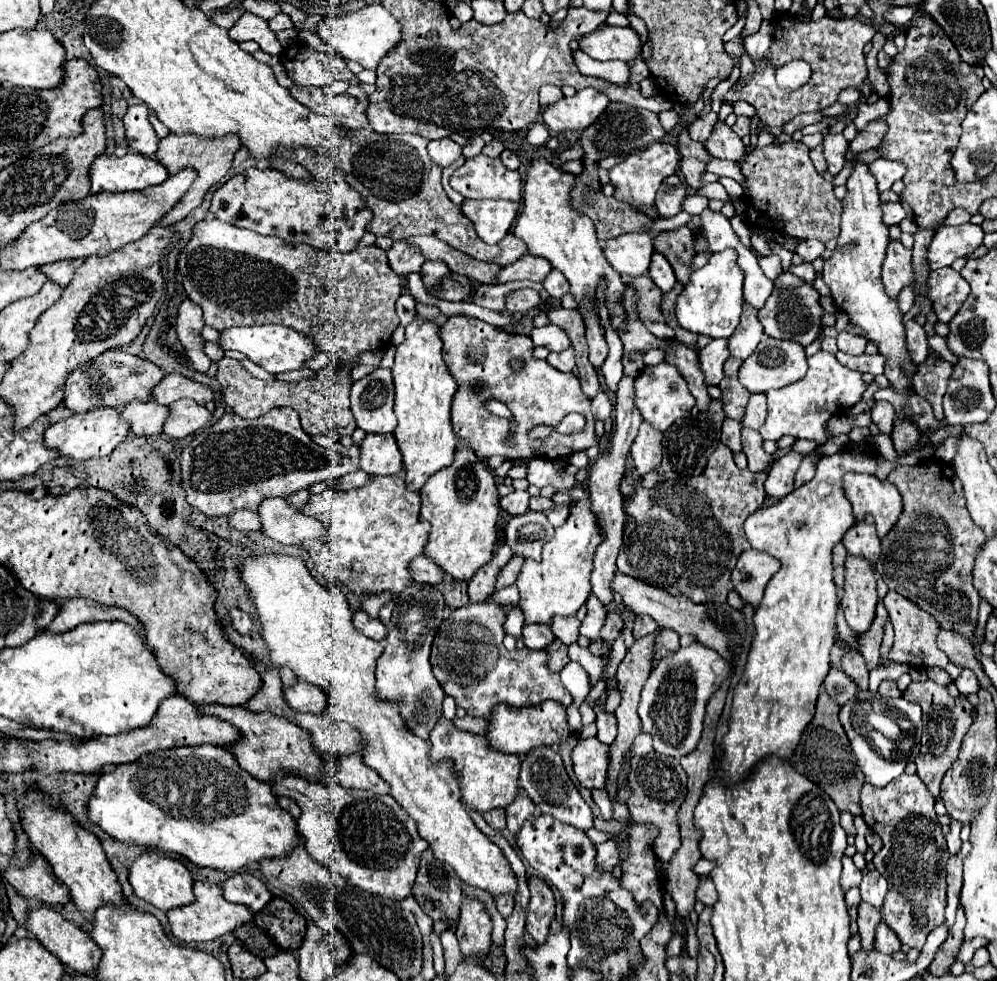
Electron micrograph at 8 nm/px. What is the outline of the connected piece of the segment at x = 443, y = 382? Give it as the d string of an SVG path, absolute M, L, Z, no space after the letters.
M417 316L405 328L405 340L397 346L393 364L397 414L397 428L393 434L403 452L405 480L411 490L421 490L433 472L451 464L457 448L457 438L451 426L451 404L457 392L457 380L445 366L439 328L441 324L437 320L427 322Z

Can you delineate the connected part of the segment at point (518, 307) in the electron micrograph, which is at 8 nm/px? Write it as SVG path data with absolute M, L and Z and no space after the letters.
M531 288L515 290L513 294L507 296L507 310L509 310L509 312L527 314L527 312L535 310L539 304L541 304L539 292L537 292L537 290L531 290Z

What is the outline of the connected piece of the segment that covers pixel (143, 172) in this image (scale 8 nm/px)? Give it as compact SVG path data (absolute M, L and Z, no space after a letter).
M129 152L121 158L101 154L91 166L91 192L131 192L161 184L169 176L167 168L153 156Z

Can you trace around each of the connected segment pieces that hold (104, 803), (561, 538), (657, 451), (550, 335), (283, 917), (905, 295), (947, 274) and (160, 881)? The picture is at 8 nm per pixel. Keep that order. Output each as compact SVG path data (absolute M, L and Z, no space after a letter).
M185 746L145 754L139 760L105 770L89 800L89 818L109 836L127 842L163 848L167 854L181 854L195 866L233 874L265 858L289 856L303 838L297 832L295 818L277 804L271 784L255 780L245 772L235 756L217 746Z
M591 500L573 502L571 514L563 526L555 528L555 536L543 546L543 560L525 560L517 578L521 592L519 608L525 614L525 624L551 624L553 616L573 616L587 602L591 594L591 572L597 546L605 540L597 514L591 510Z
M643 422L639 428L637 438L633 440L631 446L631 456L635 462L637 472L643 476L647 474L651 468L655 468L661 460L661 440L663 440L663 432L653 428L649 422Z
M547 324L543 328L533 328L531 340L535 346L545 346L549 352L563 352L571 346L571 340L565 334L565 330L555 324Z
M273 898L267 904L267 908L263 908L263 912L259 912L259 916L255 916L255 924L259 924L259 928L267 930L269 936L283 950L297 950L307 932L305 918L283 898Z
M907 286L903 288L903 292L899 292L899 304L901 304L901 310L907 314L913 306L913 300L915 300L915 294L913 294L913 288Z
M947 266L947 268L931 272L929 294L931 294L939 322L947 324L955 316L955 312L961 308L963 300L969 296L969 284L967 280L963 280L959 272Z
M149 850L149 852L141 854L129 868L129 884L133 886L133 890L139 898L157 906L163 912L177 908L177 906L191 904L193 898L195 898L193 896L193 878L191 878L189 870L183 866L181 860L171 858L163 852Z

